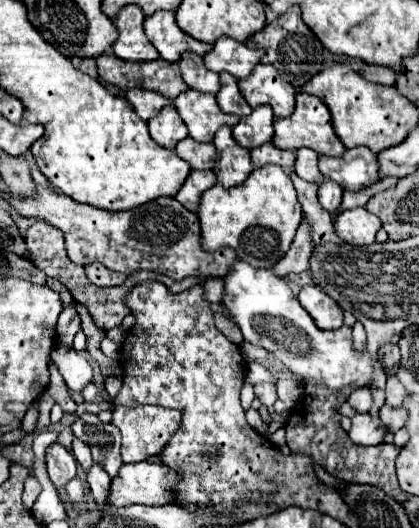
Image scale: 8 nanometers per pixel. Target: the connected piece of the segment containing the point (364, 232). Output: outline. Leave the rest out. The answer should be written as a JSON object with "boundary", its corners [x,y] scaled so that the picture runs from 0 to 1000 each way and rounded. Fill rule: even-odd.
{"boundary":[[[838,394],[809,402],[800,413],[800,436],[804,447],[847,466],[871,466],[895,458],[895,443],[909,432],[909,420],[895,405],[876,402],[871,394]]]}

